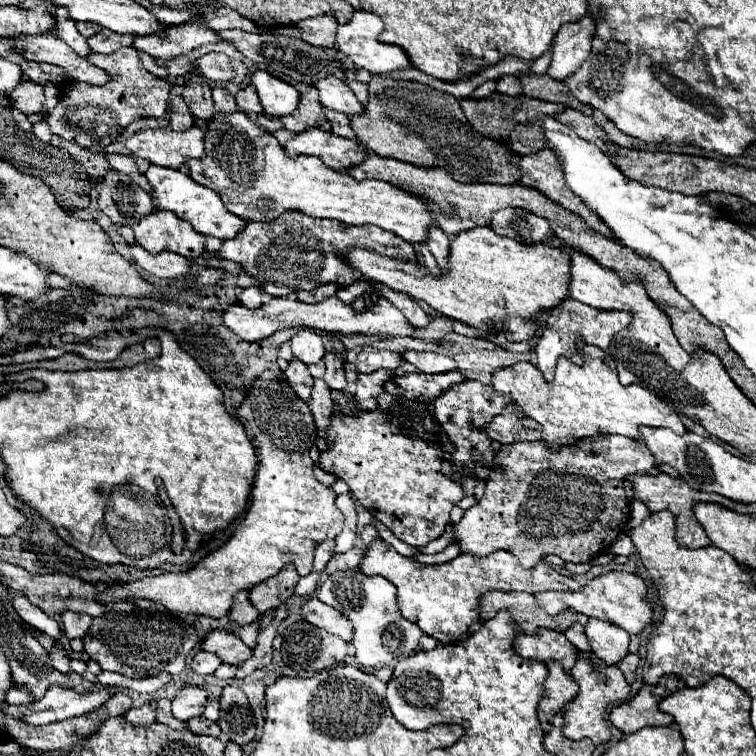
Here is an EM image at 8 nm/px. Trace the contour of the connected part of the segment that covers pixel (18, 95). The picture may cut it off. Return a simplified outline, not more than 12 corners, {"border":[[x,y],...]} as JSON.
{"border":[[31,80],[9,94],[13,108],[35,114],[43,108],[43,88]]}

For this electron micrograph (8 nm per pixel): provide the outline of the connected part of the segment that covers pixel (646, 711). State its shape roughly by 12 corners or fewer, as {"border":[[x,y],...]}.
{"border":[[677,676],[645,684],[635,698],[611,710],[623,734],[671,726],[659,702],[681,688]]}

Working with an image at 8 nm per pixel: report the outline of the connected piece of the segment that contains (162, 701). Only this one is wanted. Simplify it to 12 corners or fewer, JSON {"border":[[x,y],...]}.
{"border":[[155,698],[149,704],[157,708],[157,720],[169,728],[187,728],[171,714],[171,700]]}

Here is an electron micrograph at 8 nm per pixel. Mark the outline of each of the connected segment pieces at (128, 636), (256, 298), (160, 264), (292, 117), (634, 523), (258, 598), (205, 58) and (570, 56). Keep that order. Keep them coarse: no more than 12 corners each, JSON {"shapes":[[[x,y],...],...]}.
{"shapes":[[[105,612],[83,638],[101,670],[181,674],[205,636],[173,614]],[[245,288],[237,298],[247,308],[261,306],[261,290]],[[139,242],[129,252],[157,278],[189,272],[189,260],[173,252],[149,254]],[[317,90],[301,94],[281,124],[295,134],[311,126],[331,130]],[[636,498],[631,502],[628,528],[642,524],[649,510]],[[283,566],[253,586],[259,612],[277,608],[293,594],[299,574]],[[207,52],[195,68],[211,82],[233,80],[229,58]],[[595,18],[563,24],[547,74],[571,76],[591,54]]]}

